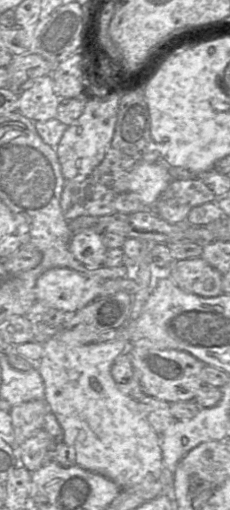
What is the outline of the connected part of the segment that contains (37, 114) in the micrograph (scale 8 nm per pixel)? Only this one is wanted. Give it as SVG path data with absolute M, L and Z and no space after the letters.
M46 75L19 92L17 112L33 122L56 119L59 102L53 78Z

